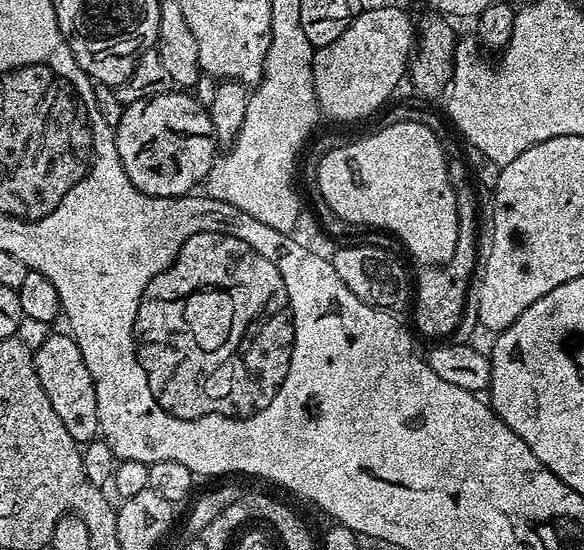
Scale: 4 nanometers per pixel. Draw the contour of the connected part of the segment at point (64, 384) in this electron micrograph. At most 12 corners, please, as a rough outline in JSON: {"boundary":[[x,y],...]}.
{"boundary":[[73,335],[33,349],[36,374],[68,434],[99,435],[96,386]]}

